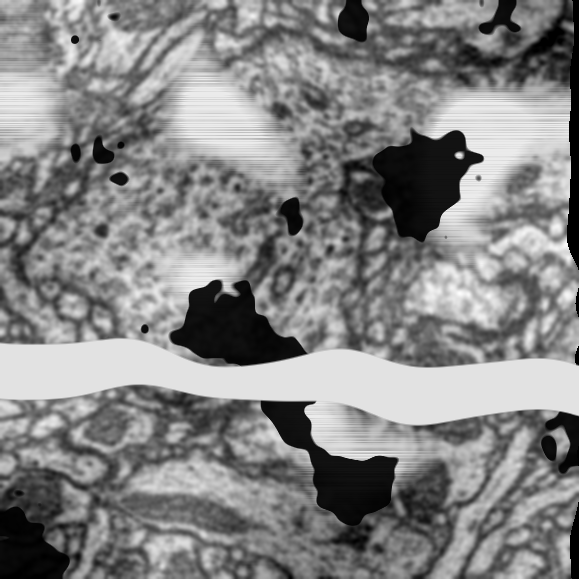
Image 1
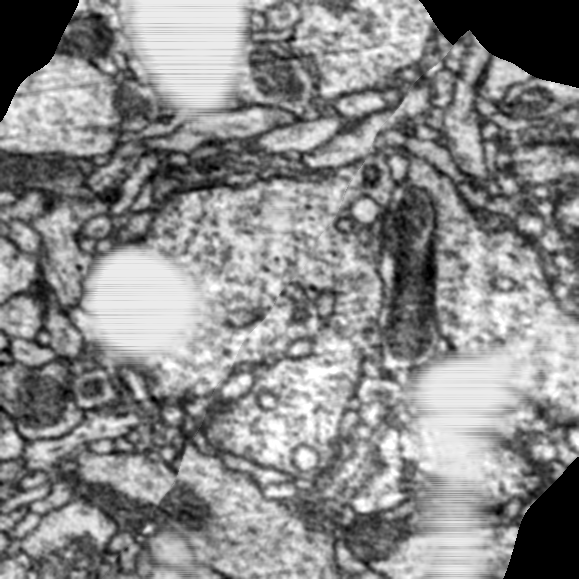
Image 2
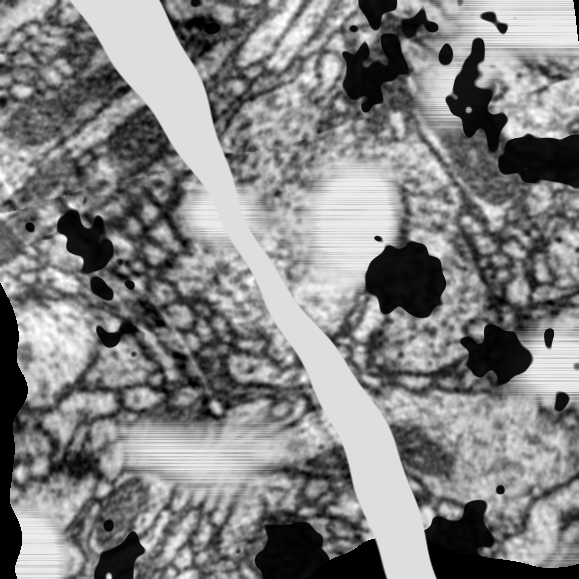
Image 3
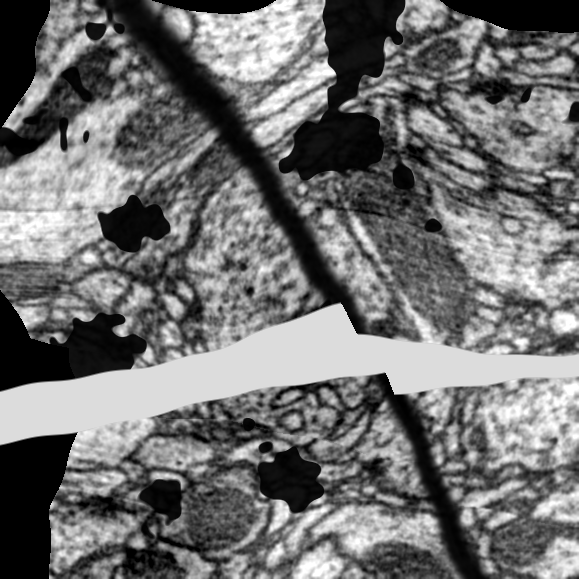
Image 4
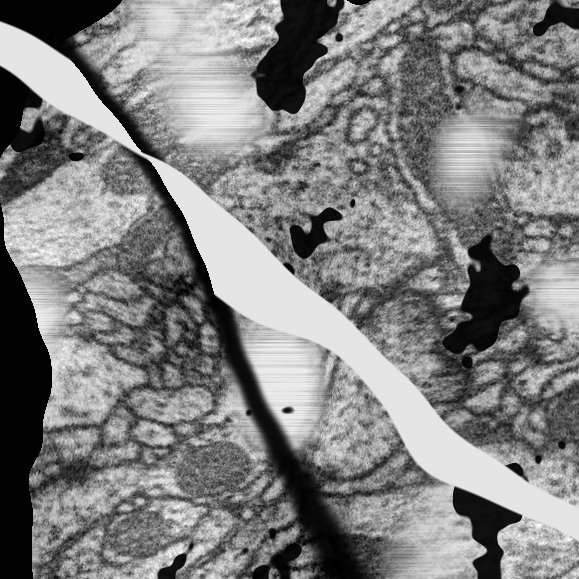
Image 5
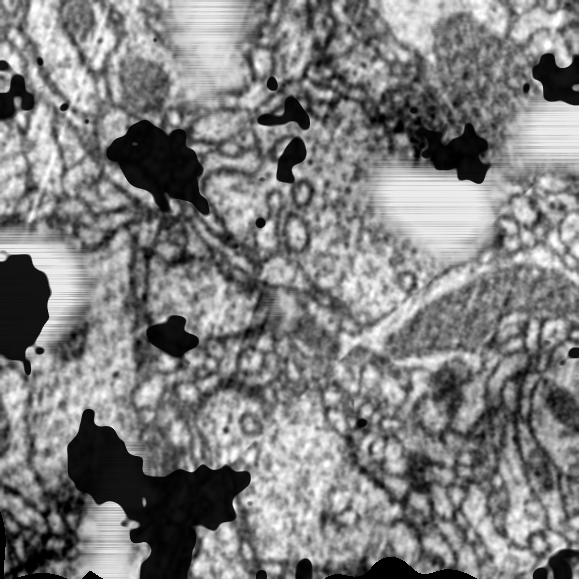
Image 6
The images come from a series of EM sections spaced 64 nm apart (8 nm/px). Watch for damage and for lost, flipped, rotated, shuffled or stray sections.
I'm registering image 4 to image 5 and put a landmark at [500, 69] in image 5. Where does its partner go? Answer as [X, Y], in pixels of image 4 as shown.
[457, 145]

